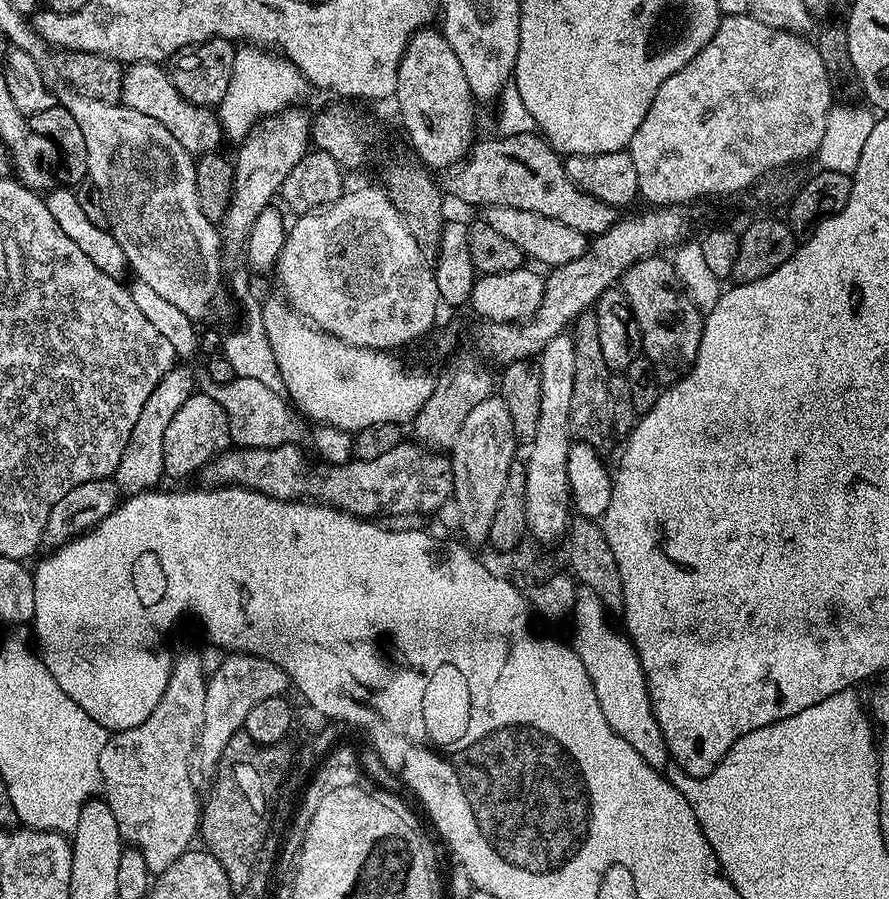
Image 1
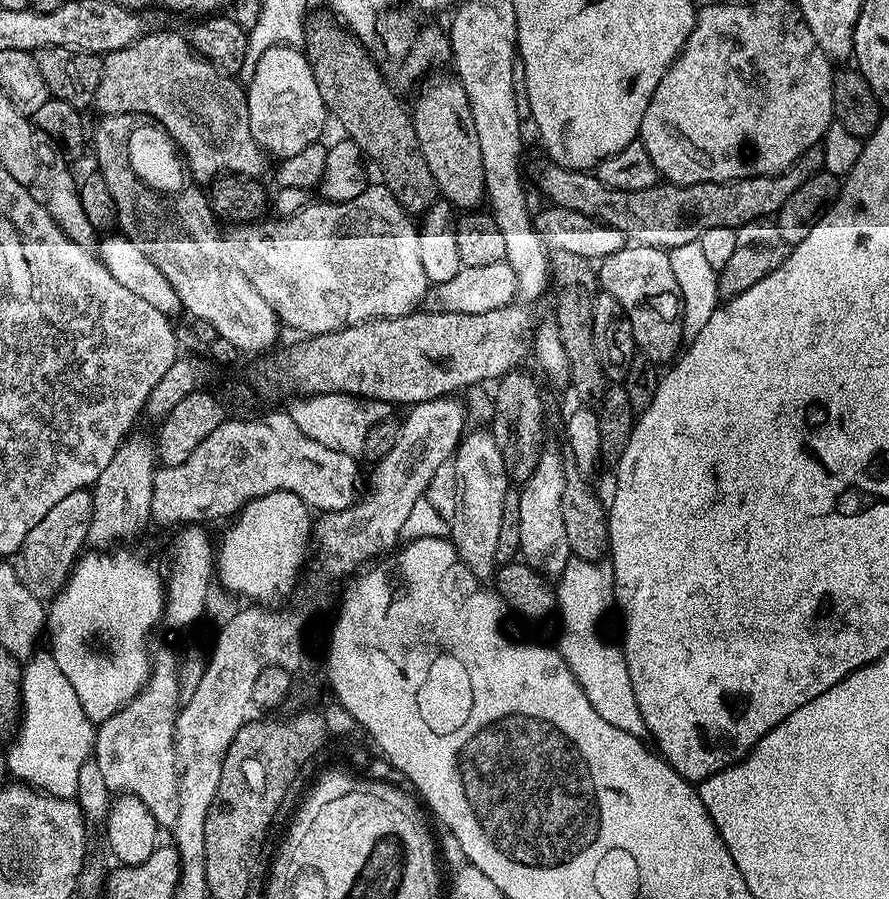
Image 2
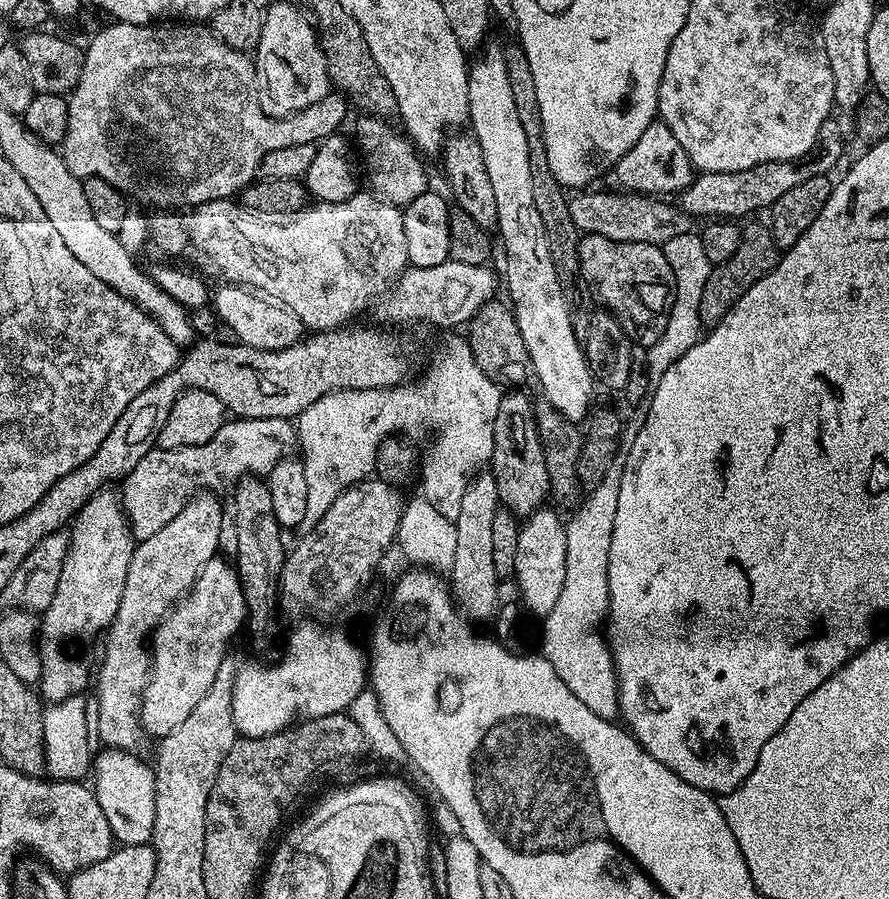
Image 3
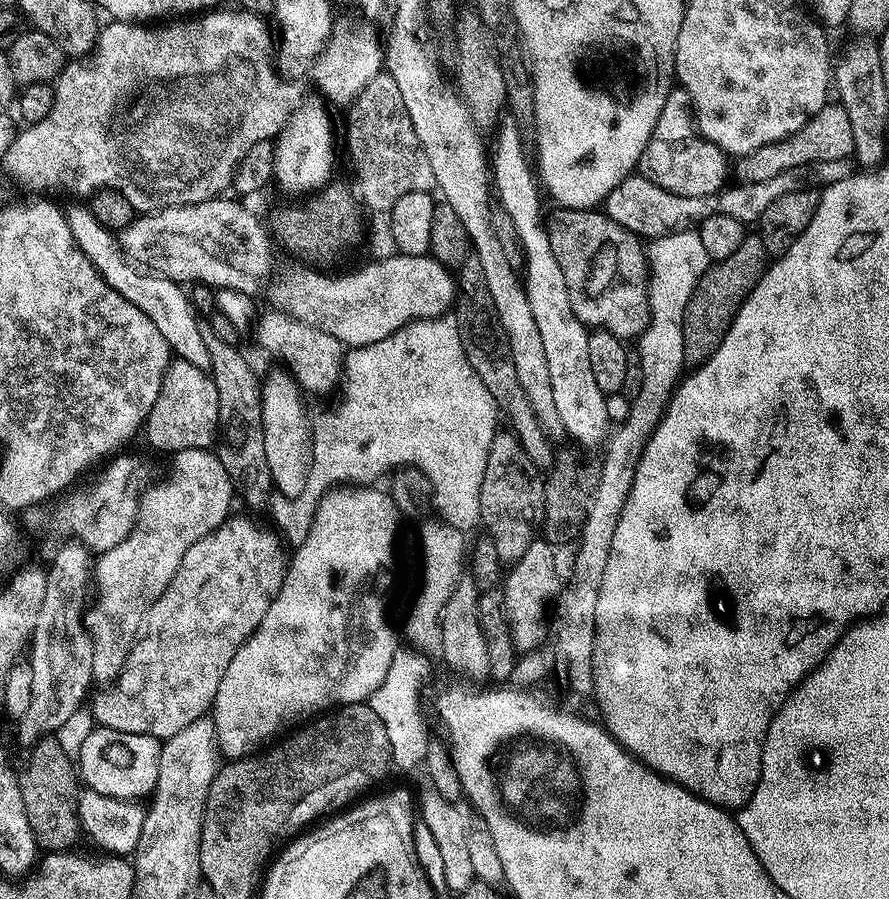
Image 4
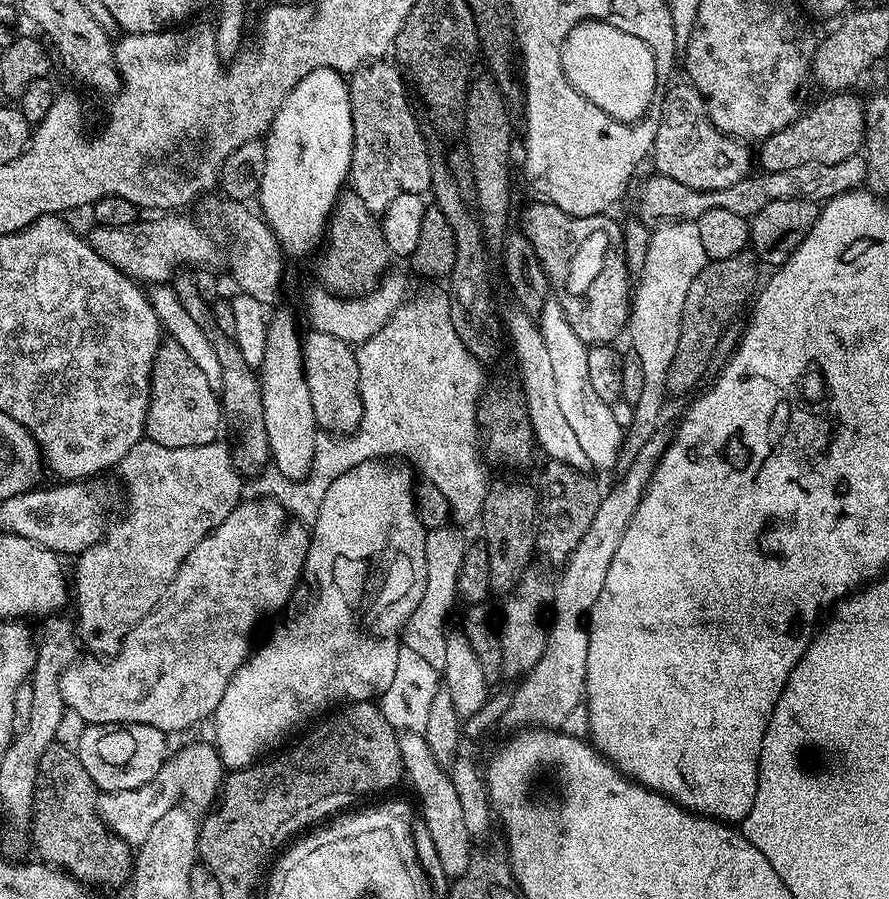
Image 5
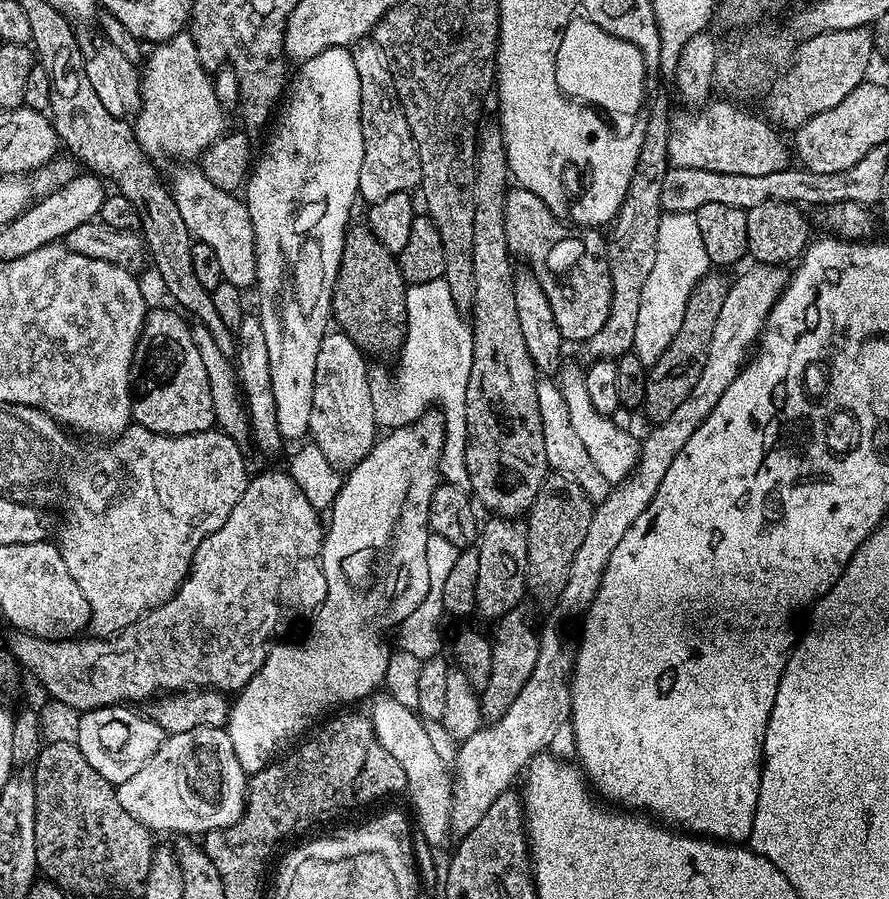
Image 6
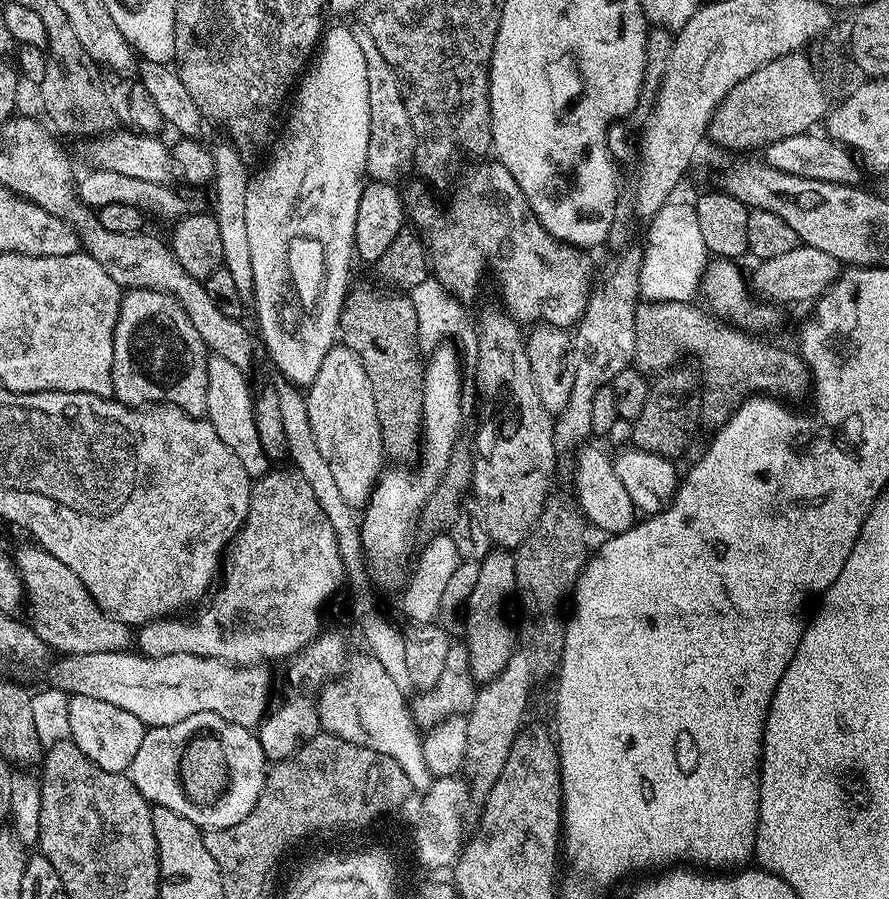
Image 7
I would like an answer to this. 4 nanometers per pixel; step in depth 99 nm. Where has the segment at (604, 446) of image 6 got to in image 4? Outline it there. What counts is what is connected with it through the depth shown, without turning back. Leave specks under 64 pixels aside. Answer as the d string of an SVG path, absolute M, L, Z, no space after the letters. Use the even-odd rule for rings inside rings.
M511 118L499 121L496 145L490 148L490 184L495 199L511 218L514 218L520 247L523 249L522 279L526 298L530 298L530 311L546 350L546 366L550 369L550 390L554 390L554 406L558 406L558 418L563 431L573 436L580 446L593 446L605 439L609 431L606 393L598 390L594 382L594 370L590 370L590 353L586 351L589 329L574 314L570 306L570 294L566 278L562 278L562 266L554 258L550 246L546 220L540 217L540 192L533 165L523 156L519 132Z

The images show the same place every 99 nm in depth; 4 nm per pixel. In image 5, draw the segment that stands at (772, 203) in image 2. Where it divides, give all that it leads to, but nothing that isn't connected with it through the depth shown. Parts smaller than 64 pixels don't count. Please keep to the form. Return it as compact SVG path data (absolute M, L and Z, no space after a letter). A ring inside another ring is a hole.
M851 91L825 95L816 108L805 111L796 117L796 121L783 128L774 136L767 136L762 141L761 152L758 152L758 164L763 171L790 170L790 166L806 166L807 164L833 164L857 155L864 143L864 104Z

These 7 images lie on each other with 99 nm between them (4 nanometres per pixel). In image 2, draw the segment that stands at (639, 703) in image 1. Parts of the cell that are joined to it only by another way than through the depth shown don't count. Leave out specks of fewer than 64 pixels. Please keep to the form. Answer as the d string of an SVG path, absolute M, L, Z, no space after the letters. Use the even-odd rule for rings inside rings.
M570 559L566 562L566 570L555 581L556 607L560 616L560 657L570 666L570 674L578 682L582 694L590 701L597 712L597 720L610 722L617 730L626 730L626 734L634 734L641 738L648 736L646 722L642 722L642 710L638 710L638 702L634 698L634 685L630 682L630 670L626 670L626 658L623 647L616 644L604 633L604 619L608 611L613 611L616 602L616 587L612 584L612 570L607 563L594 560Z

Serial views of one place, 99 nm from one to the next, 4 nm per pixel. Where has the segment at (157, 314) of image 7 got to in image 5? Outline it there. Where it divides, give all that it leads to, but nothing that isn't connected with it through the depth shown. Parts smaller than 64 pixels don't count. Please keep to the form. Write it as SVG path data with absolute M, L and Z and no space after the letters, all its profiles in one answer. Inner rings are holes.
M171 338L161 343L152 363L152 389L148 392L148 413L144 416L144 436L158 442L158 446L204 446L217 443L216 431L222 428L221 398L206 382L206 374L194 366L190 354Z

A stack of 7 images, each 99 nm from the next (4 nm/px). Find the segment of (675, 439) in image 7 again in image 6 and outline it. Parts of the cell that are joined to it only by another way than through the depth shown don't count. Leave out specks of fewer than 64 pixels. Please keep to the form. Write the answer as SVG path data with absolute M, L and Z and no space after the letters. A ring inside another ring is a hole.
M720 270L709 271L690 290L690 298L686 302L686 314L682 314L682 326L678 334L674 334L674 342L666 346L662 358L648 368L648 381L642 412L652 419L653 425L658 425L682 402L686 402L686 394L694 390L694 382L702 374L702 366L706 366L706 354L710 354L710 338L714 334L714 322L718 322L718 314L722 311L722 302L728 293L729 277L724 277Z

